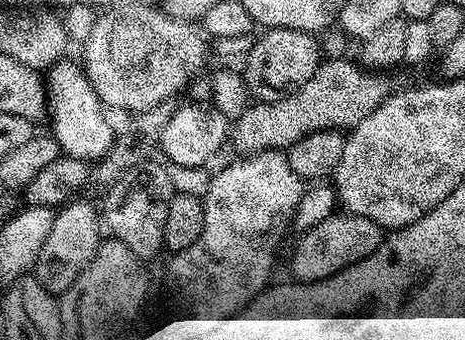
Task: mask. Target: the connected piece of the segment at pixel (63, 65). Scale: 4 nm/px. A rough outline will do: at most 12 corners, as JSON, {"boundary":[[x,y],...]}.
{"boundary":[[82,63],[46,69],[50,131],[60,153],[102,160],[108,109]]}

